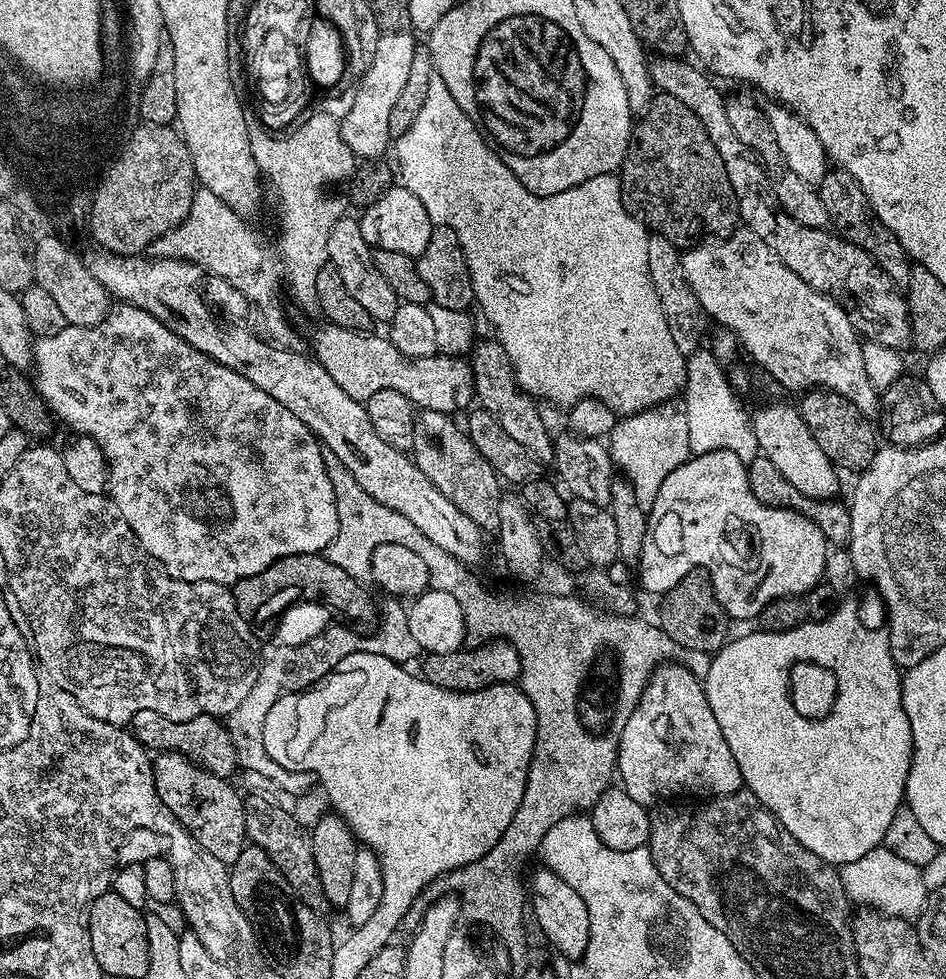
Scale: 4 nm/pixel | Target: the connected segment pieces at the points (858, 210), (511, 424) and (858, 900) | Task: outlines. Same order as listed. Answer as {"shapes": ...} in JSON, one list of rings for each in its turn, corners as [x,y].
{"shapes":[[[[830,170],[820,179],[818,191],[822,198],[822,206],[826,206],[831,227],[854,246],[865,248],[876,261],[876,265],[890,277],[893,285],[908,285],[913,261],[908,259],[902,242],[898,242],[898,238],[894,238],[890,229],[876,217],[862,186],[858,186],[854,174],[843,170]]],[[[495,338],[475,341],[470,353],[472,365],[472,387],[479,407],[485,408],[489,414],[514,438],[514,442],[522,442],[526,450],[541,464],[551,465],[554,460],[554,436],[548,433],[548,424],[544,421],[542,413],[536,409],[537,401],[528,393],[522,391],[520,383],[516,380],[514,366],[510,362],[510,354]]],[[[883,846],[870,850],[870,854],[862,854],[862,858],[857,858],[855,862],[839,865],[838,871],[853,905],[864,904],[860,906],[885,916],[911,921],[919,917],[924,901],[928,899],[930,888],[924,885],[925,873],[921,868],[898,858],[898,854]]]]}

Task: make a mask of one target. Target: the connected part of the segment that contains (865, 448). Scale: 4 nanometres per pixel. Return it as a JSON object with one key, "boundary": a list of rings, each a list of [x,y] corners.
{"boundary":[[[823,389],[807,391],[803,396],[801,404],[798,404],[799,414],[814,434],[818,446],[822,447],[822,452],[841,471],[852,470],[858,474],[867,469],[878,451],[871,419],[864,416],[849,399]]]}

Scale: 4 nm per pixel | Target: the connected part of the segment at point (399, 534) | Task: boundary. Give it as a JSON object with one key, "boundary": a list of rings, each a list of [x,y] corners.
{"boundary":[[[369,500],[366,506],[355,506],[354,510],[338,512],[338,530],[334,538],[329,542],[326,555],[334,566],[342,566],[346,574],[356,572],[354,578],[360,581],[360,572],[372,575],[372,561],[368,558],[368,552],[374,554],[374,550],[383,544],[397,544],[398,546],[410,546],[412,550],[420,553],[422,542],[426,542],[426,534],[410,522],[398,510],[390,510],[390,506],[382,506],[382,502]]]}

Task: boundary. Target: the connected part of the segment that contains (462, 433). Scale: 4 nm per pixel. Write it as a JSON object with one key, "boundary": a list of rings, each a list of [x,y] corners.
{"boundary":[[[421,411],[414,422],[414,442],[410,452],[414,457],[418,470],[446,494],[470,522],[474,522],[481,530],[499,529],[498,502],[502,495],[502,481],[497,476],[490,462],[482,458],[482,454],[468,437],[467,431],[455,424],[453,417],[447,412]]]}

